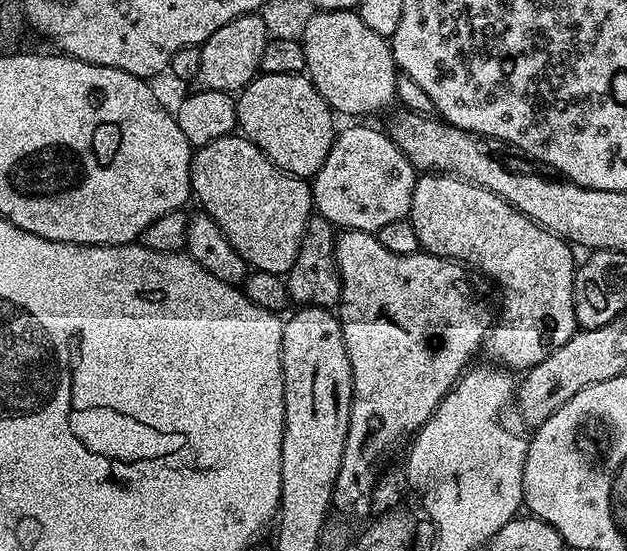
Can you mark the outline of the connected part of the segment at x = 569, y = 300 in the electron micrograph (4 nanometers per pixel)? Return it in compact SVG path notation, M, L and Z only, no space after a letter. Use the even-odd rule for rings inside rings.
M423 175L416 180L409 220L426 252L467 267L476 265L485 276L492 277L499 284L503 310L499 313L499 322L490 326L485 338L485 354L491 360L488 362L503 367L516 365L520 371L532 369L541 363L541 359L557 351L557 347L569 343L571 336L577 332L573 299L577 257L571 254L572 246L556 233L529 219L488 189L450 175Z

